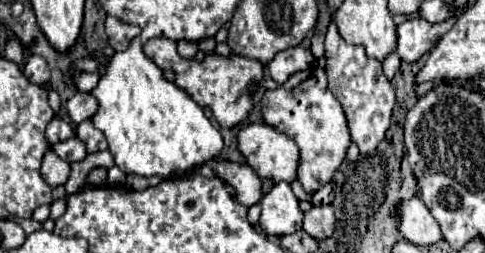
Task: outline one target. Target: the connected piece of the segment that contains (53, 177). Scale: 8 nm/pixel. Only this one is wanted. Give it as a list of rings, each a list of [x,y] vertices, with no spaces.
[[[48,150],[44,154],[44,160],[42,160],[42,166],[40,166],[40,174],[44,178],[44,182],[48,186],[60,186],[66,182],[68,174],[70,174],[70,164],[64,162],[62,158],[58,158],[52,150]]]

